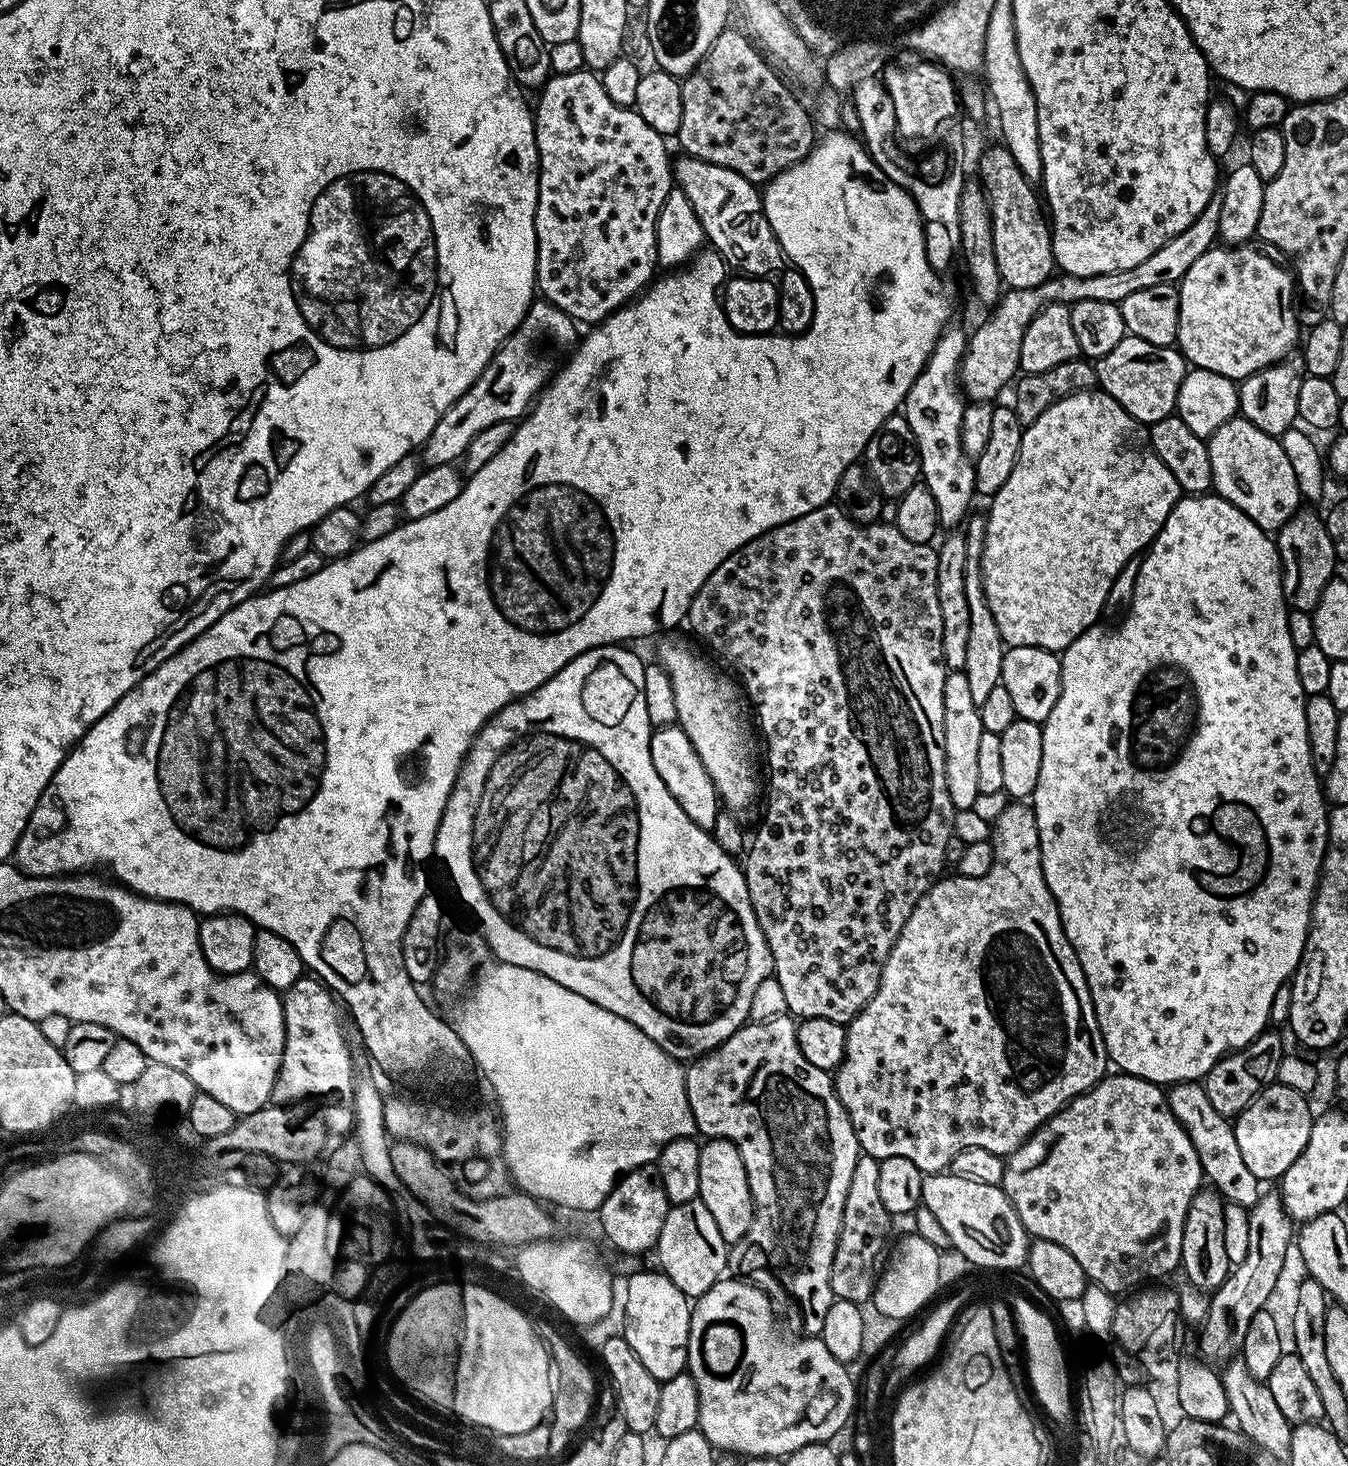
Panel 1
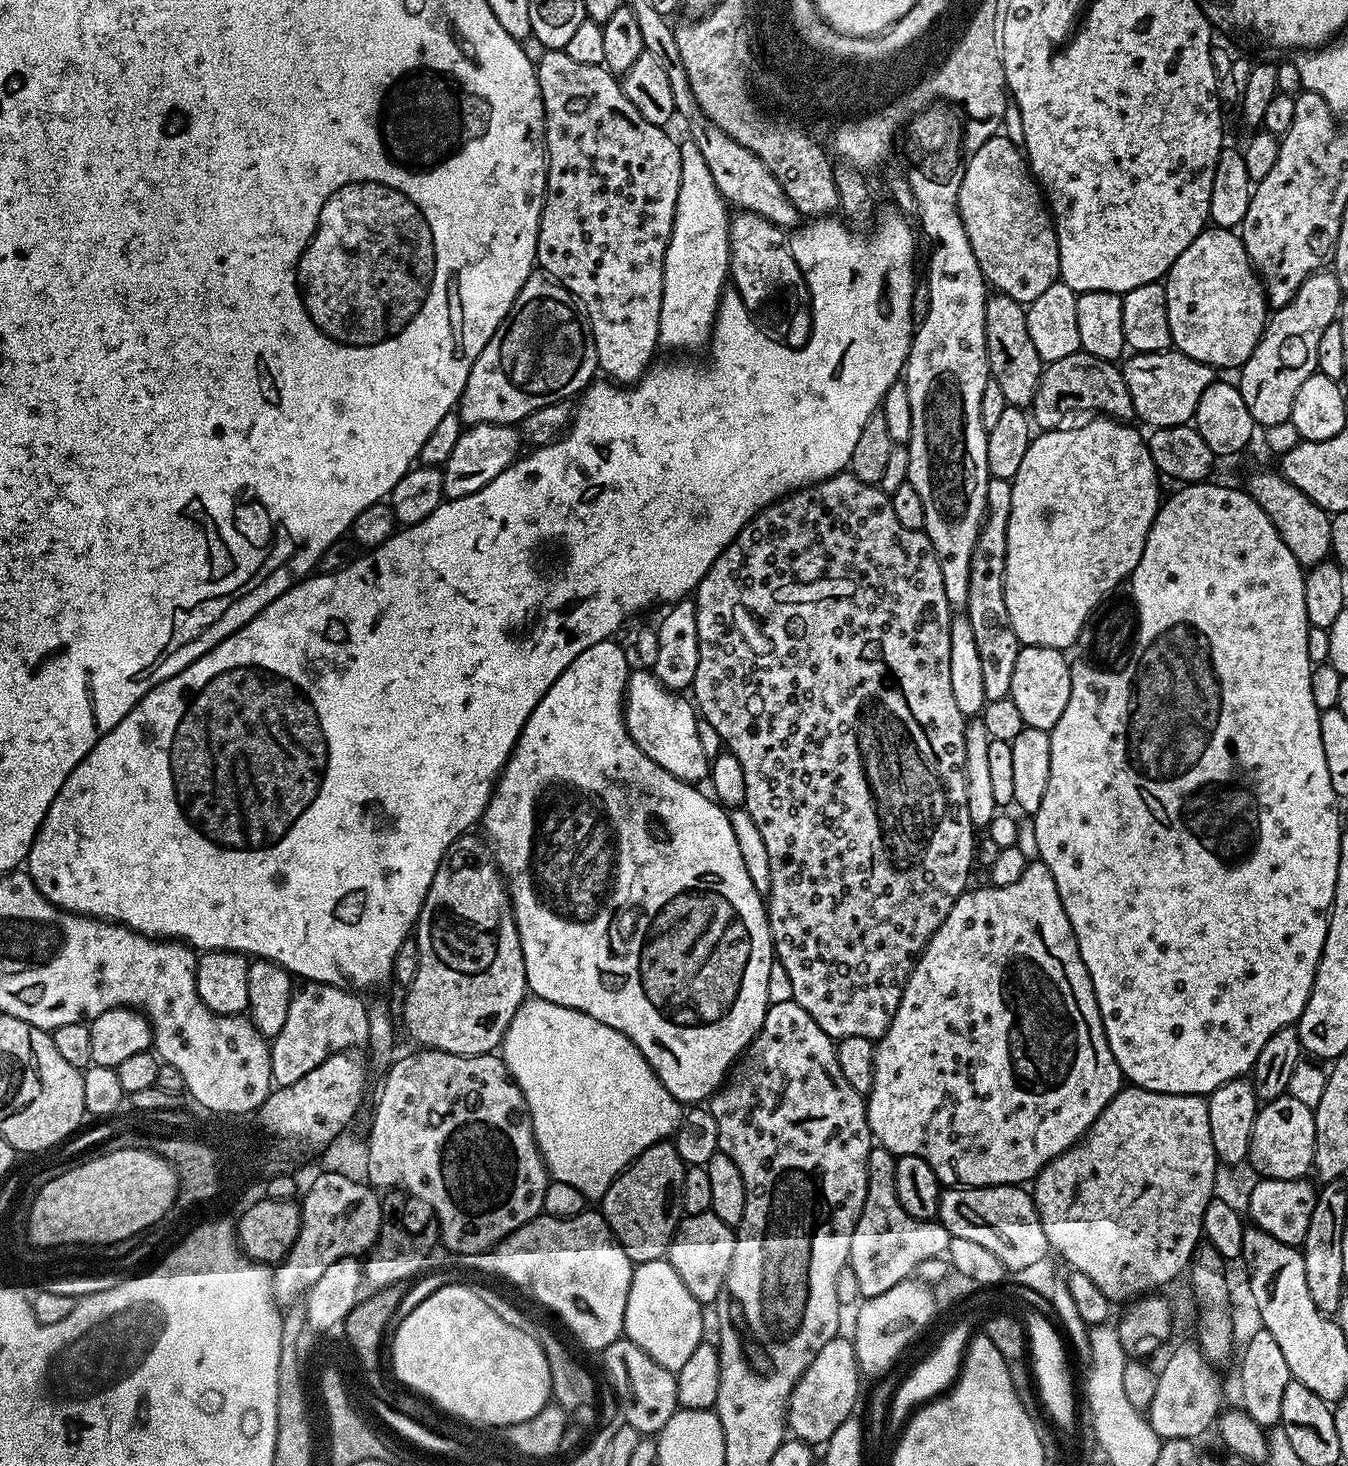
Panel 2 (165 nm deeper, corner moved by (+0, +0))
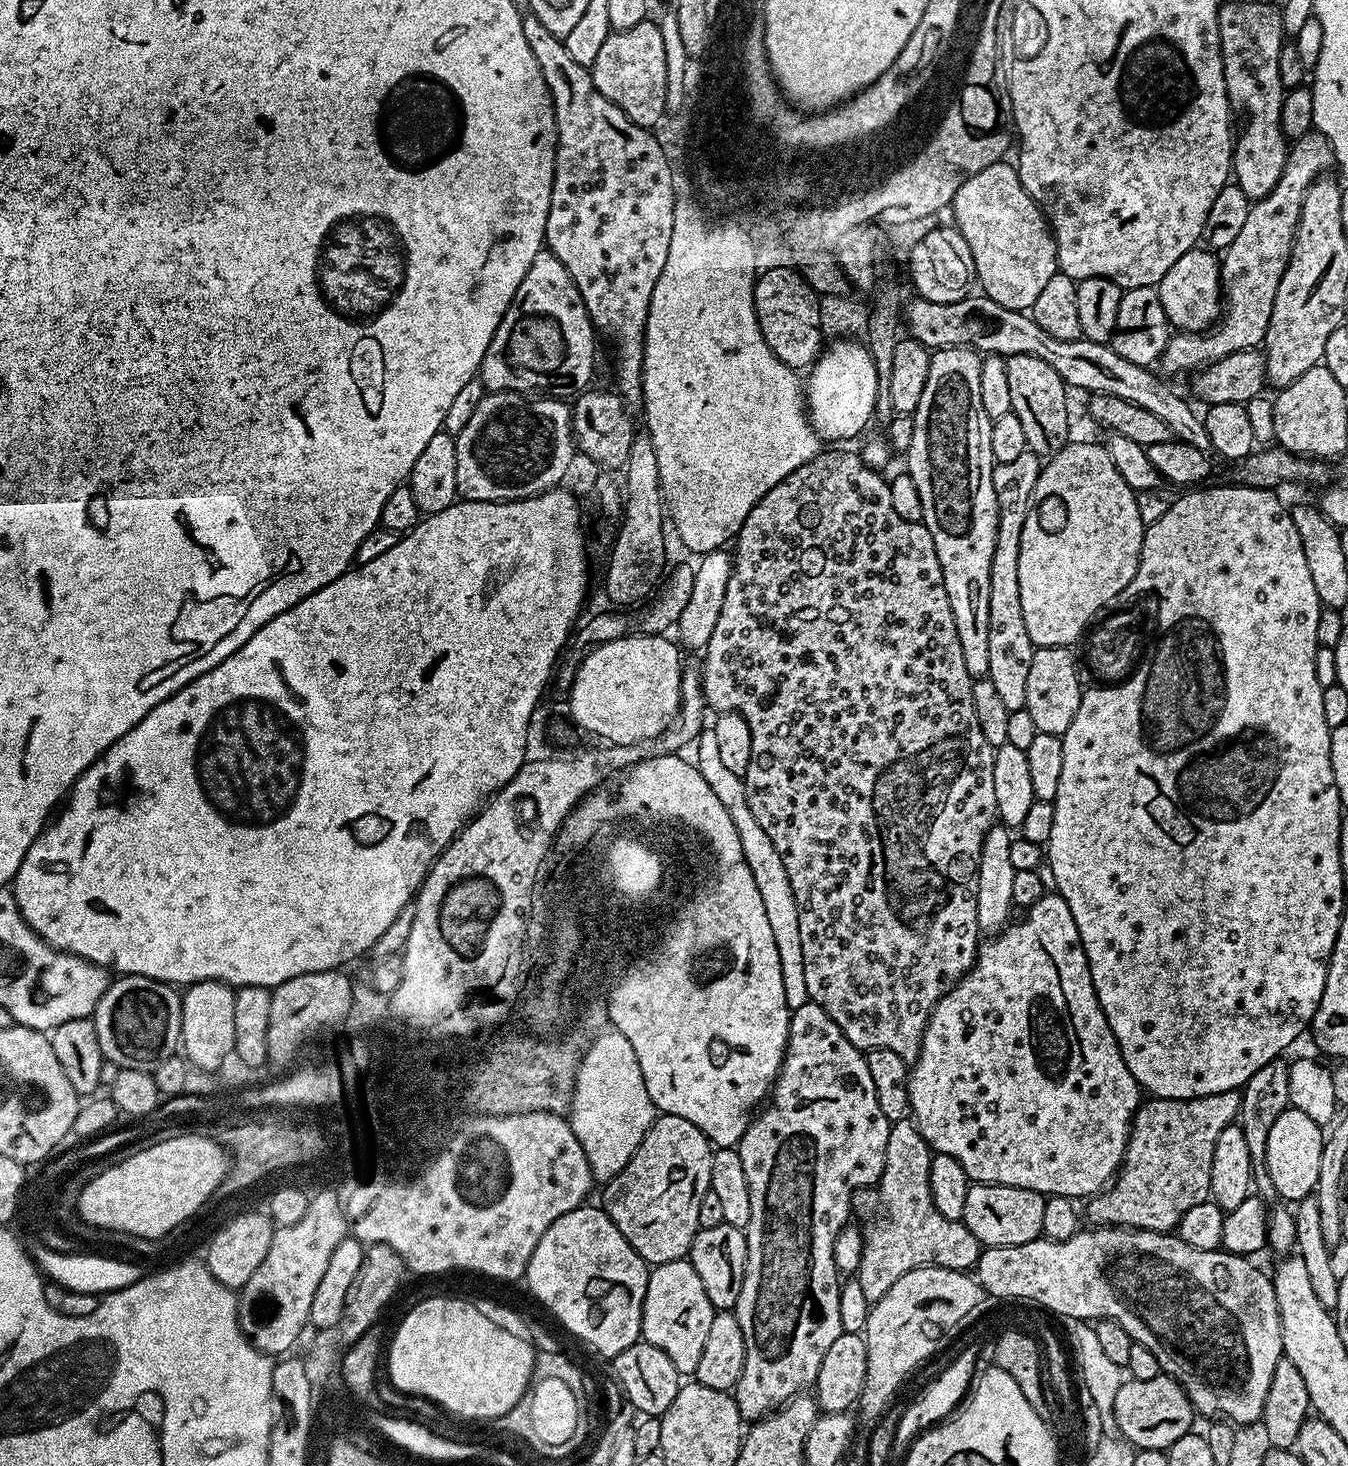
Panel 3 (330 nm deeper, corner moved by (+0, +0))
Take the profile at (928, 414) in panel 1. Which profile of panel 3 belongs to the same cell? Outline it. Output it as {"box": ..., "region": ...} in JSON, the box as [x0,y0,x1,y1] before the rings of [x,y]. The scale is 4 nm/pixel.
{"box":[906,347,1000,678],"region":[[[944,347],[932,352],[930,374],[926,377],[926,387],[922,390],[922,398],[918,401],[915,412],[911,413],[912,441],[908,444],[908,468],[906,475],[914,478],[914,486],[918,486],[918,495],[922,497],[923,523],[930,530],[930,538],[934,538],[934,550],[938,550],[938,562],[942,566],[942,578],[946,582],[946,598],[950,598],[950,610],[954,610],[954,626],[958,626],[958,642],[962,642],[962,659],[966,661],[966,670],[973,678],[984,678],[988,675],[988,639],[990,638],[990,562],[994,559],[996,545],[996,523],[1000,515],[996,509],[996,495],[992,481],[994,461],[990,450],[990,430],[992,420],[982,407],[982,356],[970,347]]]}

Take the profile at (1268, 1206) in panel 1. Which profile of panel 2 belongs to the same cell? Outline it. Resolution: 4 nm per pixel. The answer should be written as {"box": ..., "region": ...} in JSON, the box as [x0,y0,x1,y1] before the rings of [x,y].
{"box":[1146,1343,1222,1441],"region":[[[1195,1343],[1180,1344],[1172,1352],[1172,1357],[1158,1372],[1158,1391],[1154,1402],[1146,1409],[1149,1429],[1161,1441],[1191,1440],[1200,1437],[1207,1427],[1215,1425],[1222,1412],[1222,1376],[1211,1368],[1209,1362],[1200,1356]]]}

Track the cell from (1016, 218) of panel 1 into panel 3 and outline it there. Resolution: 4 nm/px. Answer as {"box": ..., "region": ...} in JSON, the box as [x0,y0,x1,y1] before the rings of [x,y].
{"box":[952,160,1059,311],"region":[[[1001,160],[986,166],[976,174],[971,174],[960,186],[952,199],[955,227],[966,238],[974,258],[977,283],[981,284],[981,293],[1010,310],[1029,311],[1043,287],[1050,282],[1054,273],[1059,271],[1057,262],[1056,237],[1051,225],[1040,207],[1030,198],[1022,186],[1019,169],[1012,163]]]}

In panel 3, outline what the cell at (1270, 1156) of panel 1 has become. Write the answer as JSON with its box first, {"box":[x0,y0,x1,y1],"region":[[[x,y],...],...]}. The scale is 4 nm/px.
{"box":[1266,1106,1325,1202],"region":[[[1289,1106],[1285,1112],[1278,1114],[1266,1141],[1266,1166],[1277,1197],[1280,1195],[1284,1200],[1299,1202],[1315,1193],[1325,1135],[1325,1129],[1316,1124],[1314,1118],[1302,1114],[1302,1110]]]}

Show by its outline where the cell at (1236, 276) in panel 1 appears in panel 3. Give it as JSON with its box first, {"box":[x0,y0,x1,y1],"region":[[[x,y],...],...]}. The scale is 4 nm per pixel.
{"box":[1158,246,1222,332],"region":[[[1204,246],[1191,248],[1160,280],[1158,291],[1162,298],[1162,310],[1166,310],[1166,318],[1173,329],[1180,332],[1207,332],[1222,315],[1222,285],[1220,282],[1220,265],[1215,251],[1209,250]]]}

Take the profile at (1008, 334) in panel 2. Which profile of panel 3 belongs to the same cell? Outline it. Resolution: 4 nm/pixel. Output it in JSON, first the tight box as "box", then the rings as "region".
{"box":[1006,354,1070,458],"region":[[[1014,354],[1006,359],[1006,378],[1010,385],[1012,412],[1022,422],[1028,451],[1041,458],[1051,458],[1070,443],[1068,436],[1068,394],[1064,380],[1050,362],[1032,354]]]}

